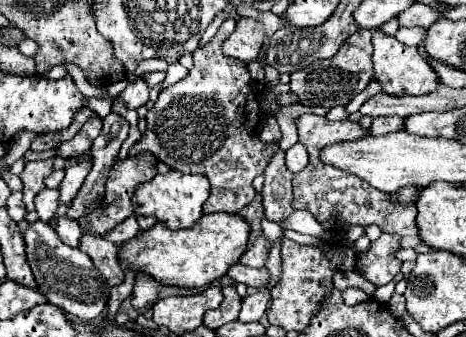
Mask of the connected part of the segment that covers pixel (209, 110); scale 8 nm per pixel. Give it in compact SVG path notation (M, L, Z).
M233 19L223 21L217 35L207 45L195 49L191 71L187 73L187 77L167 87L167 91L159 93L157 103L147 113L147 133L129 151L129 155L151 151L161 163L167 163L175 171L205 175L211 181L211 195L203 205L205 213L215 213L215 211L239 213L245 205L249 205L255 199L253 179L265 171L277 147L275 143L263 143L257 137L257 125L261 121L261 109L259 109L261 93L255 91L249 79L247 65L223 55L221 51L223 41L233 33L233 29L235 29Z

